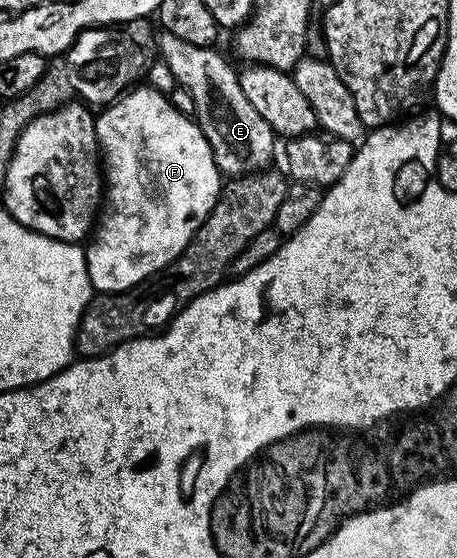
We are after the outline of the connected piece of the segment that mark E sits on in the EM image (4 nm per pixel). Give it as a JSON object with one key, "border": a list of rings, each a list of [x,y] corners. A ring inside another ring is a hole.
{"border":[[[167,33],[158,39],[158,55],[176,78],[177,84],[194,97],[194,116],[196,124],[202,129],[210,149],[214,153],[214,161],[221,176],[243,177],[255,175],[267,168],[272,159],[272,150],[278,142],[270,125],[255,112],[250,101],[242,91],[239,74],[218,53],[215,46],[199,47],[189,45]]]}

